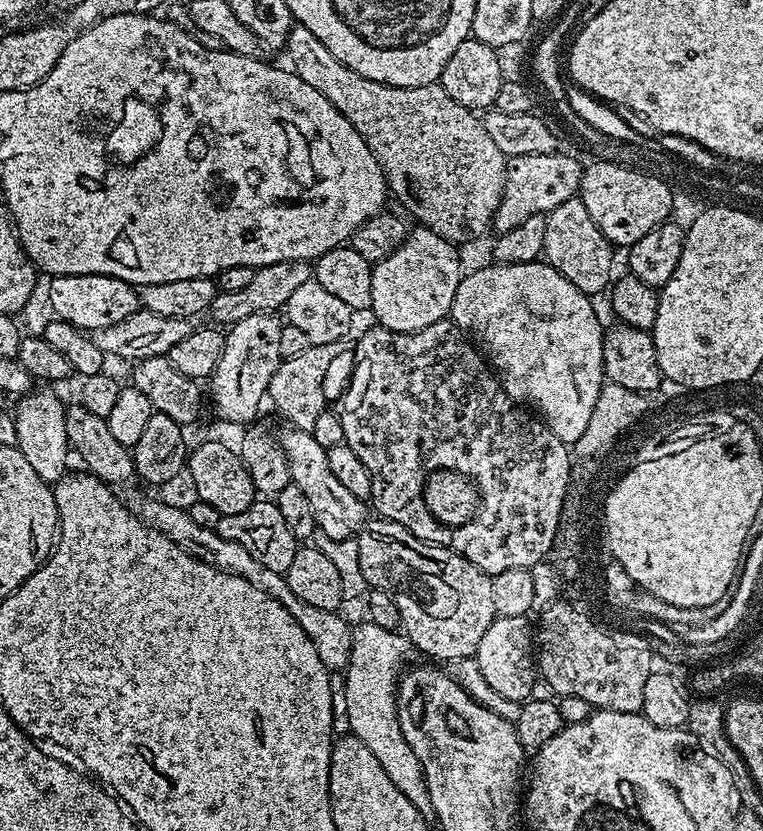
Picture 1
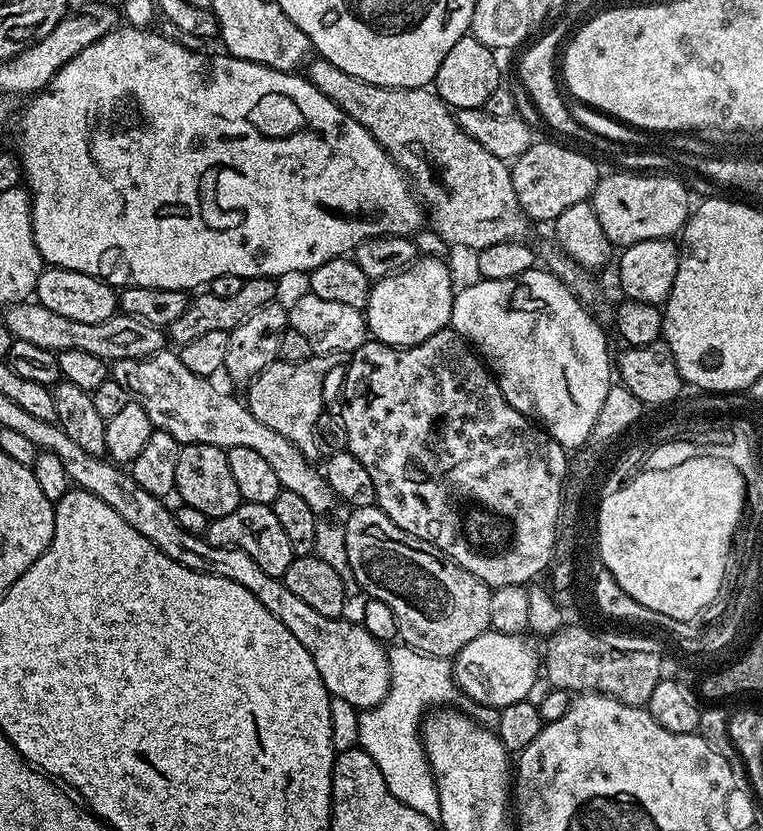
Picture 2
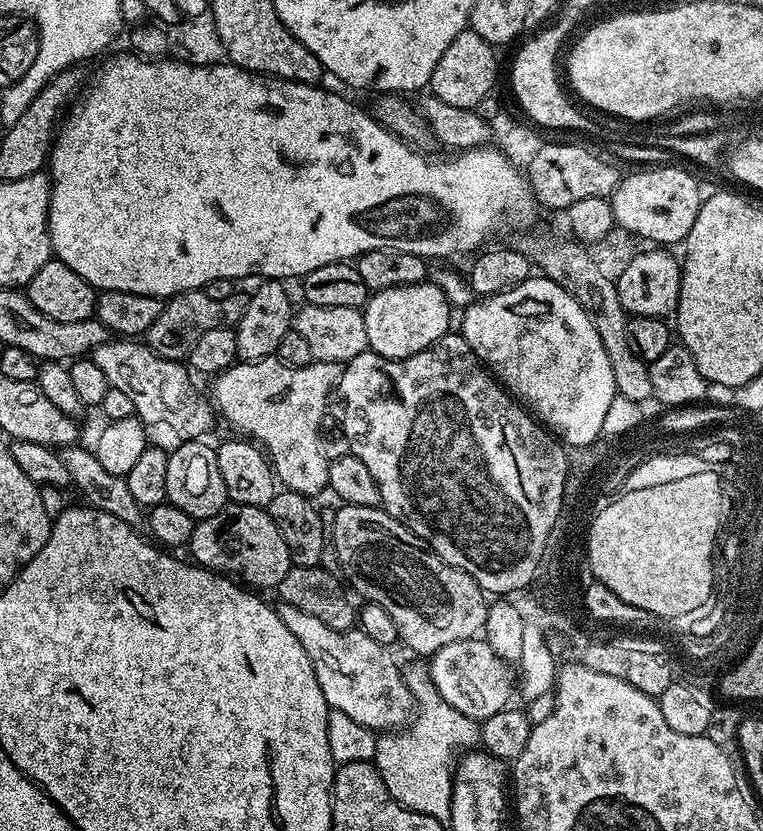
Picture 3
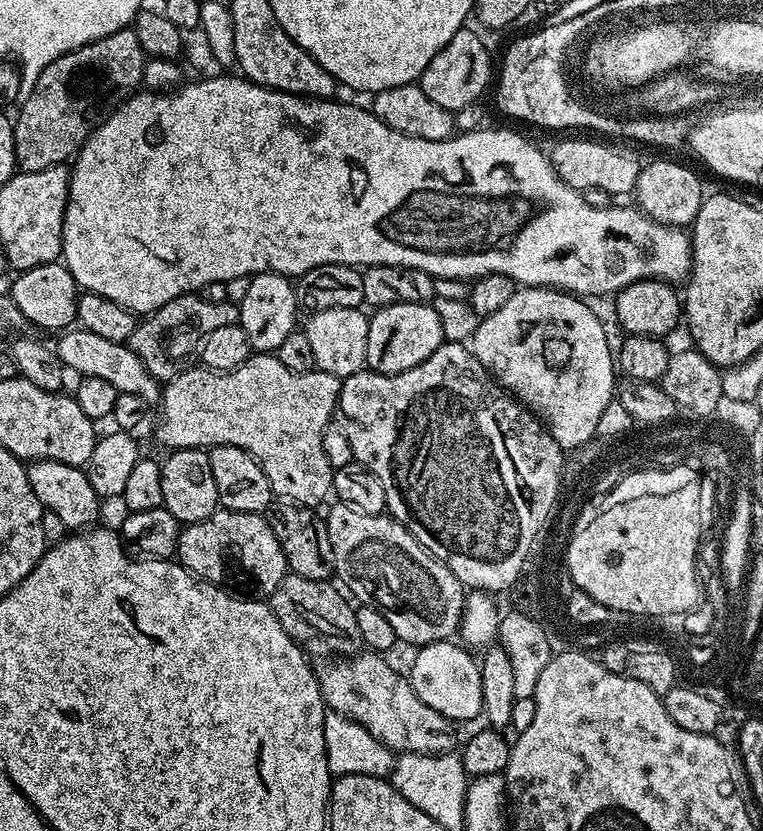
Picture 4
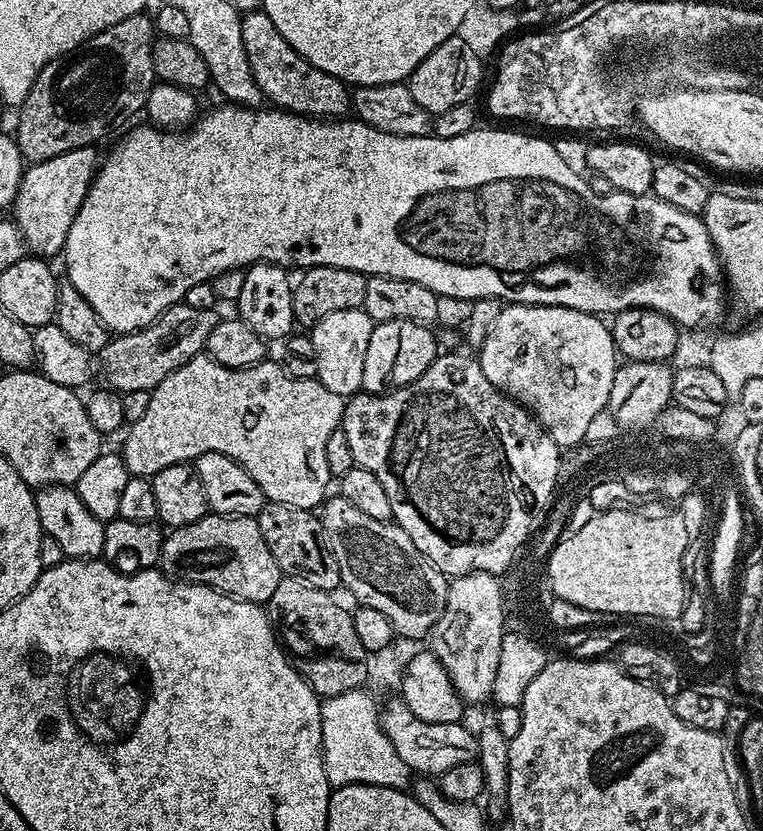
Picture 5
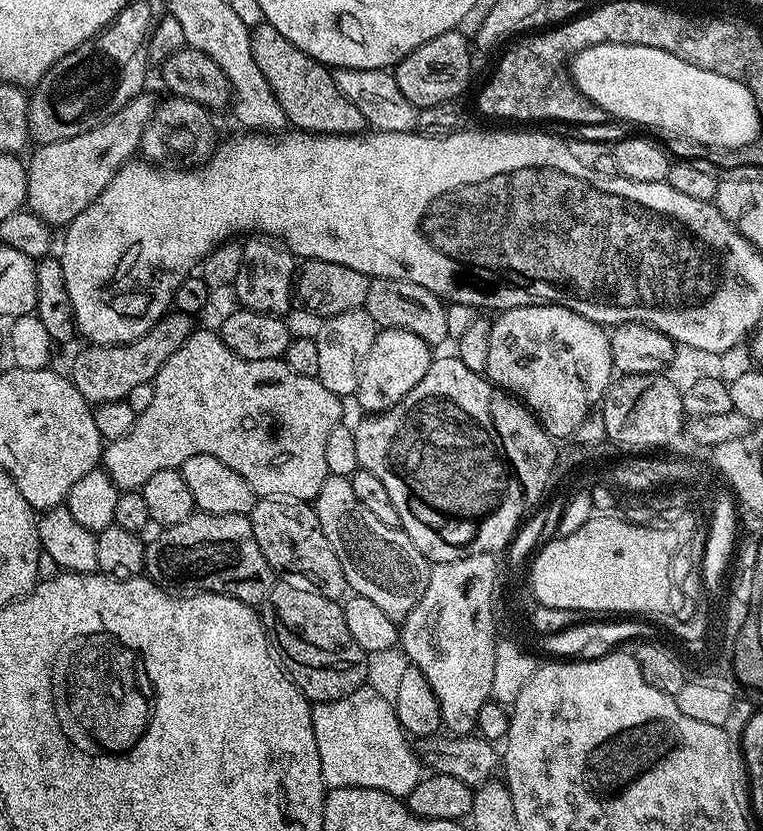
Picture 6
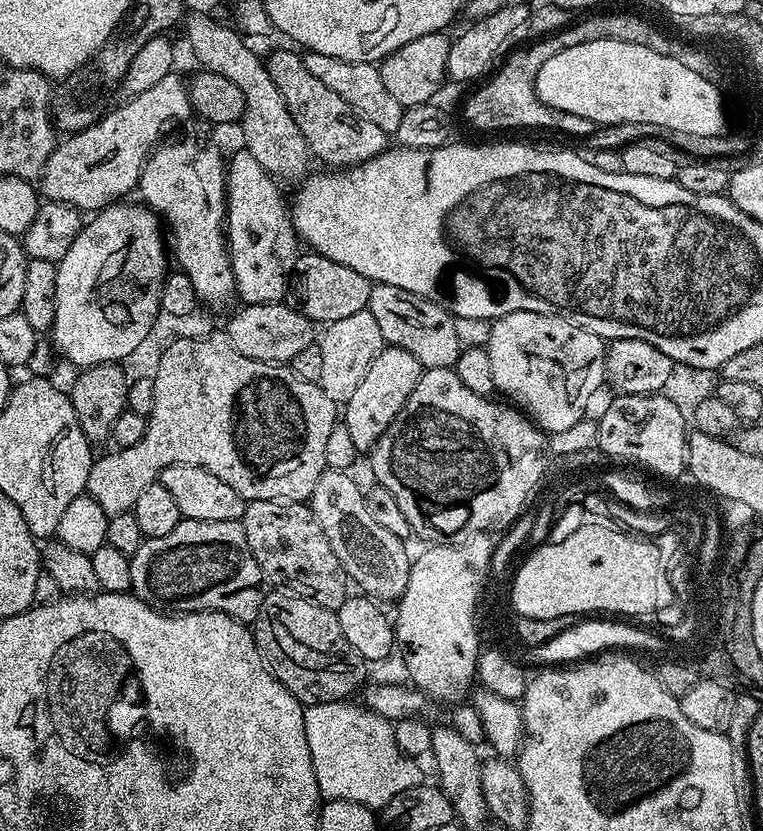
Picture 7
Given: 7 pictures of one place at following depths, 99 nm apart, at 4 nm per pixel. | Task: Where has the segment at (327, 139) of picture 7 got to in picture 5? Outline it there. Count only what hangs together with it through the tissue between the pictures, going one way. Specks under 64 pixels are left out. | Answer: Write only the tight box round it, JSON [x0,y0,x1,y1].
[240,10,350,118]

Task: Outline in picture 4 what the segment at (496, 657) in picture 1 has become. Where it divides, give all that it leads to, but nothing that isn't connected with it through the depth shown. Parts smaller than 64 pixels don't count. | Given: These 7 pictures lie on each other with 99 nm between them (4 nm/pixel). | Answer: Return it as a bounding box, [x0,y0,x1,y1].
[410,640,484,723]

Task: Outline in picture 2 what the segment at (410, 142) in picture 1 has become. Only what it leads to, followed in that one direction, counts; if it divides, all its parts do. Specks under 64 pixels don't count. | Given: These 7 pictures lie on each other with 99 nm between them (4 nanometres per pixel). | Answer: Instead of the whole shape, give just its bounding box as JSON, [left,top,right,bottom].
[306,61,530,250]

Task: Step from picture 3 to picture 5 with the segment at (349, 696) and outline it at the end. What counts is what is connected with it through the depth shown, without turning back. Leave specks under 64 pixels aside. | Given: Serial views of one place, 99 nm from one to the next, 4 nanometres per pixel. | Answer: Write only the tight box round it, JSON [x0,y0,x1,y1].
[380,698,478,777]

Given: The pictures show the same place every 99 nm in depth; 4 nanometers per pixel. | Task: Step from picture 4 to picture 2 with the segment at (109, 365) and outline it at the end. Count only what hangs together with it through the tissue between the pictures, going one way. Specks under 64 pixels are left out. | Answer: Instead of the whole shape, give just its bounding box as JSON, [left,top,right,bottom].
[110,348,334,514]

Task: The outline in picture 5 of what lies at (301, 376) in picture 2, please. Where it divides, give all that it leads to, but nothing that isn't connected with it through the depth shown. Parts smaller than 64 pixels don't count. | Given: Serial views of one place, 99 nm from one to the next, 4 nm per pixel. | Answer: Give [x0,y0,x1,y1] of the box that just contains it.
[122,354,345,510]

